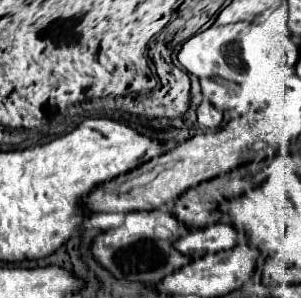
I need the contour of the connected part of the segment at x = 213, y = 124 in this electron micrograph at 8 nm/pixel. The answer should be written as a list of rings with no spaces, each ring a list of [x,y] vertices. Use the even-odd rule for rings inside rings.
[[[203,100],[203,102],[199,104],[197,116],[199,116],[199,122],[205,124],[205,126],[209,126],[209,128],[217,128],[217,126],[221,124],[221,120],[223,120],[223,114],[217,112],[207,100]]]

